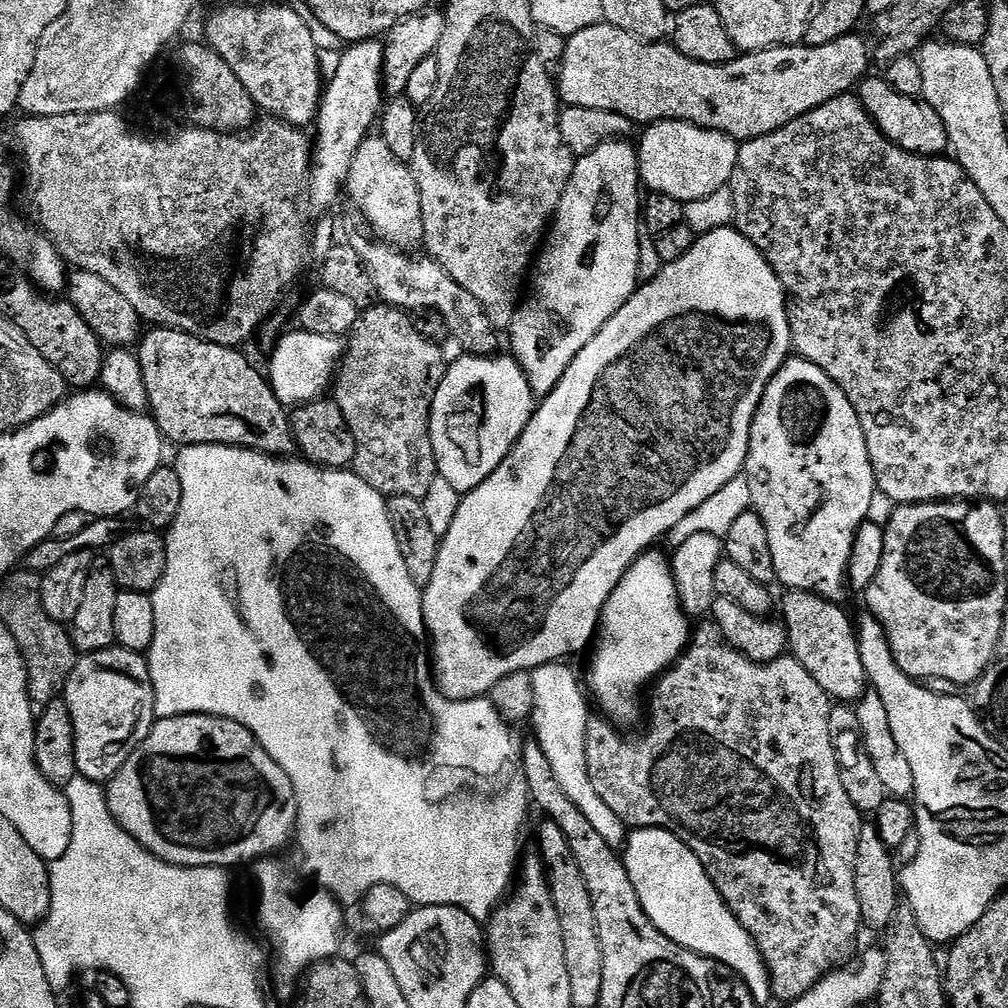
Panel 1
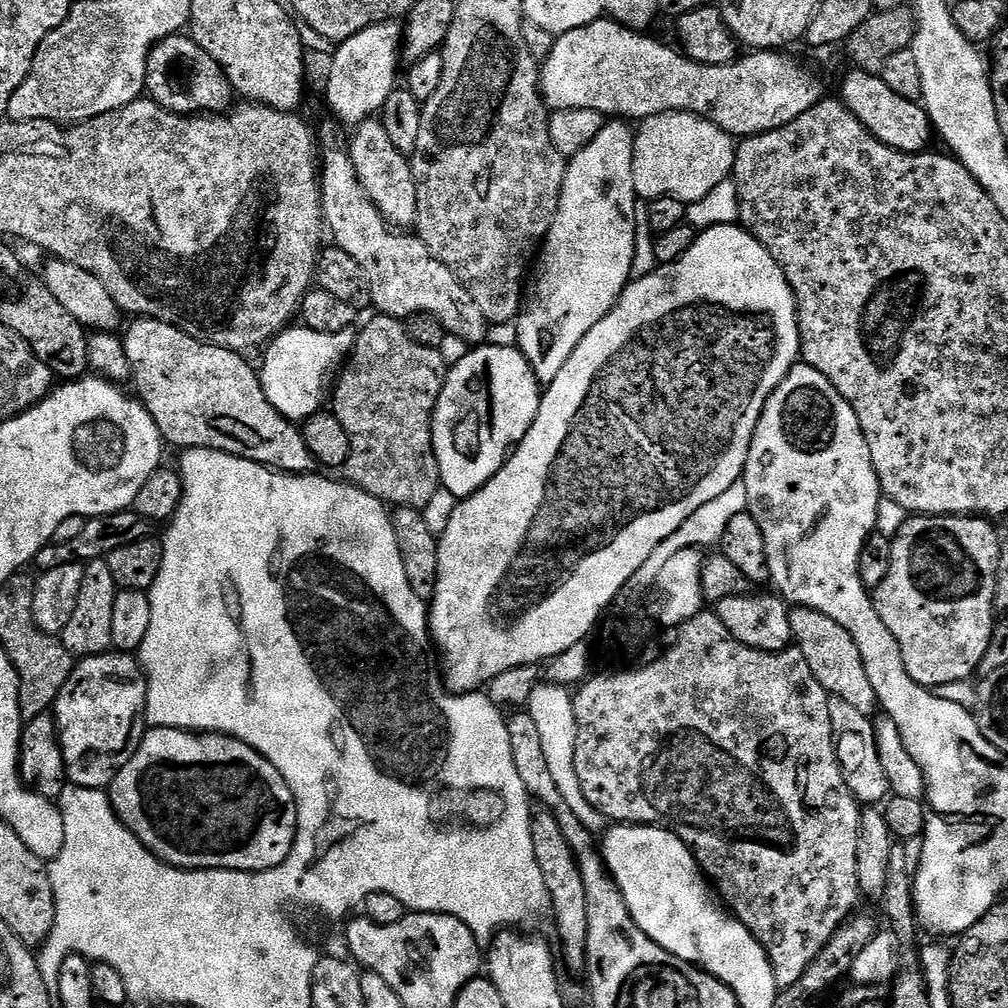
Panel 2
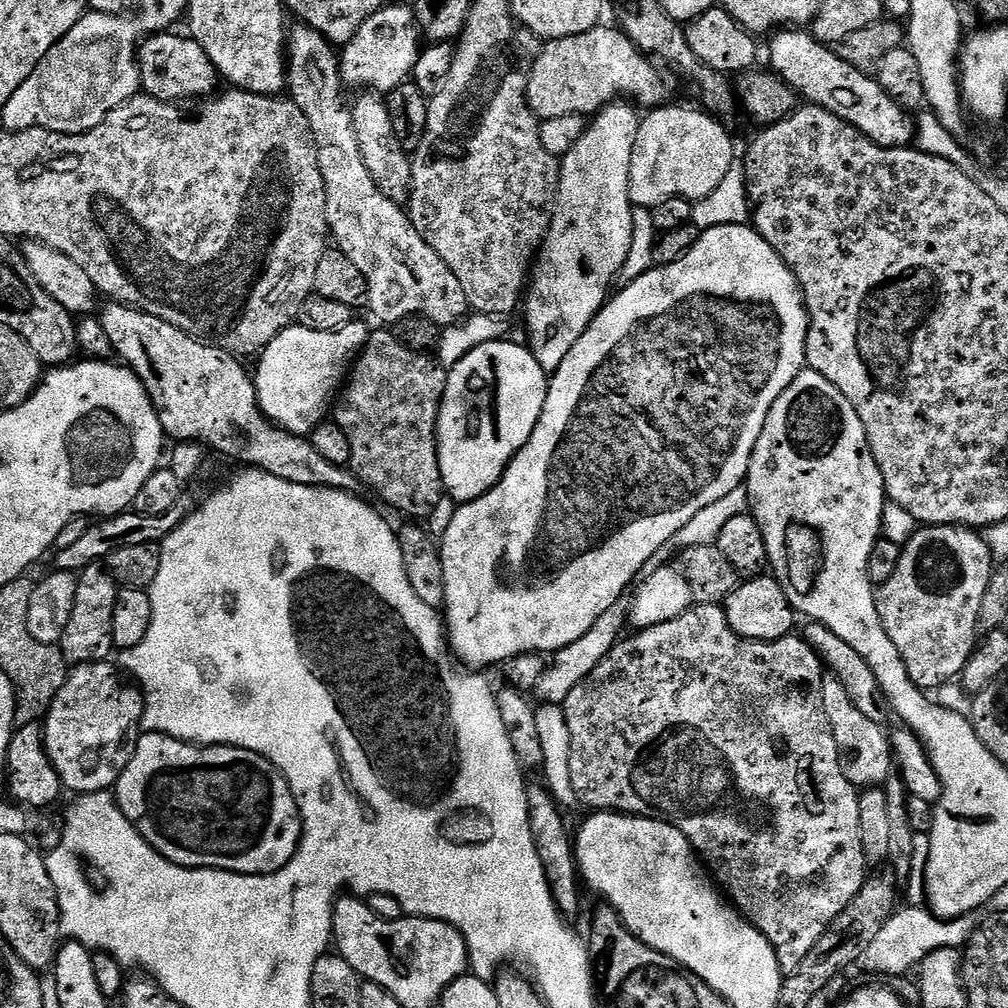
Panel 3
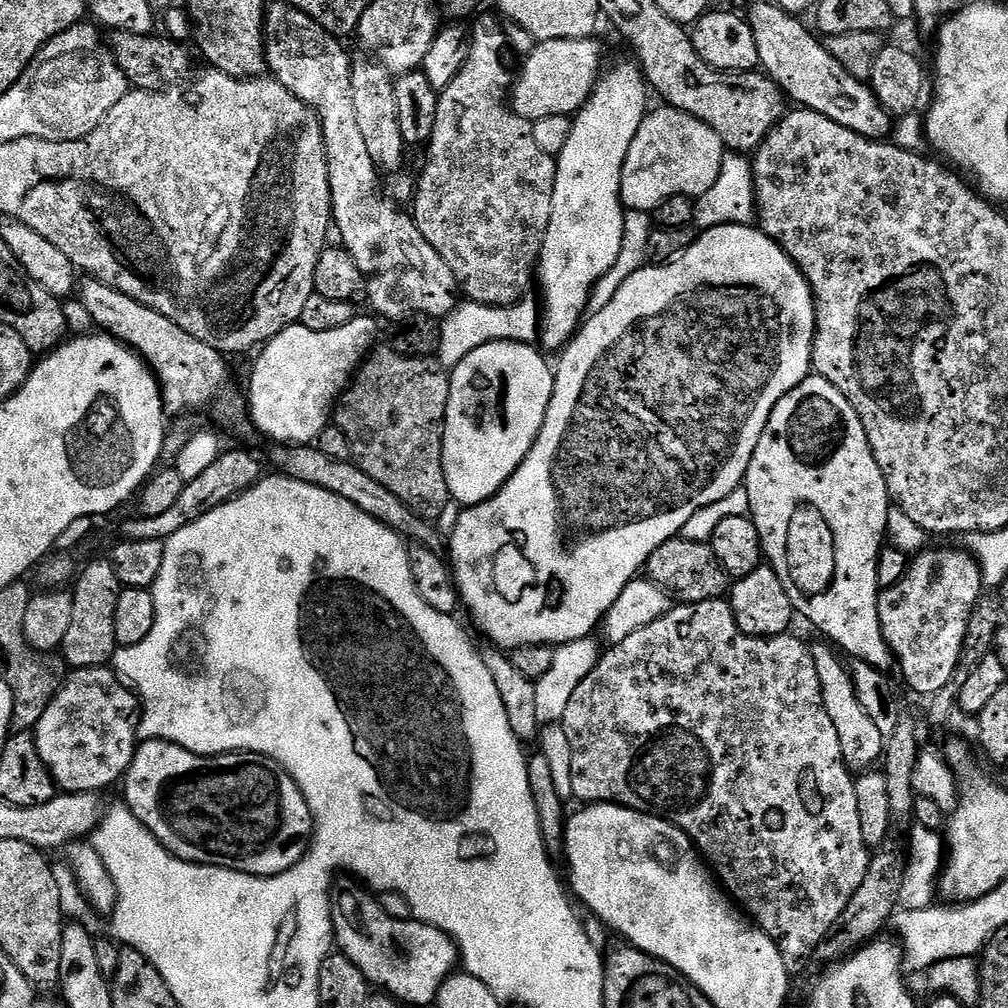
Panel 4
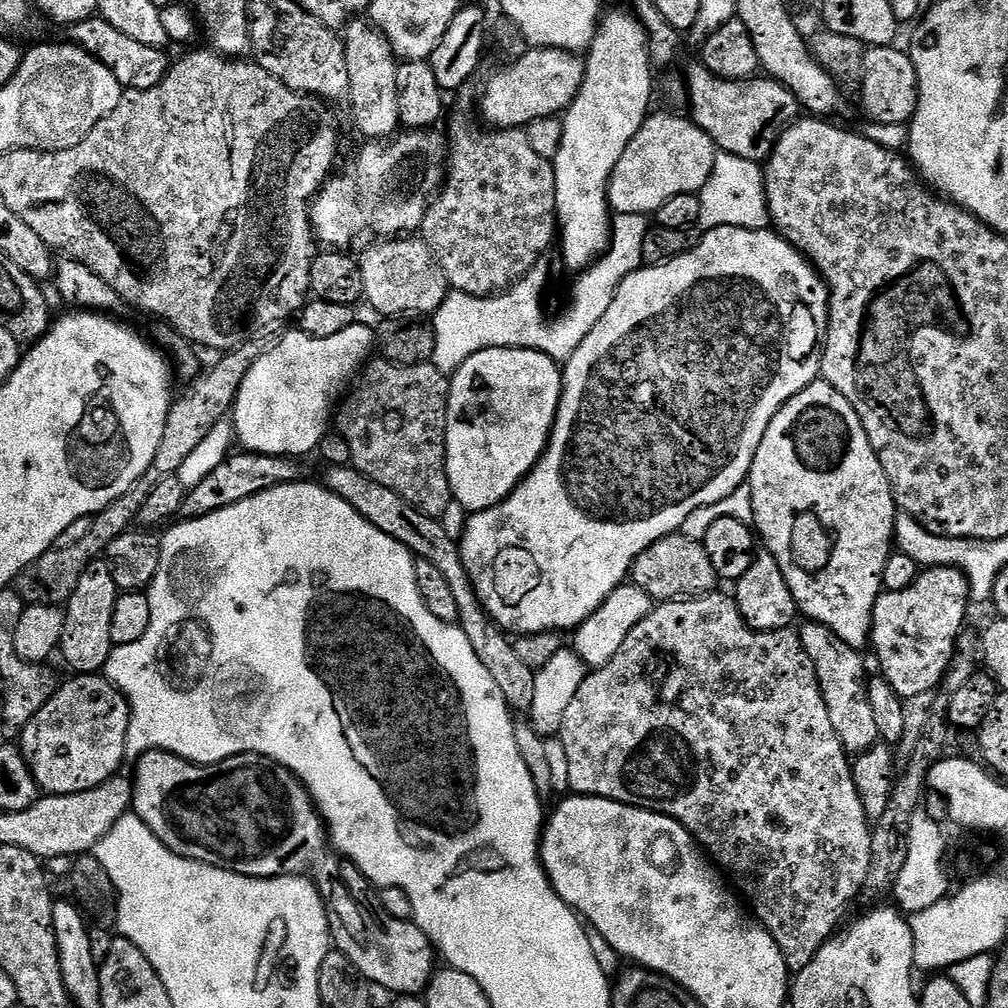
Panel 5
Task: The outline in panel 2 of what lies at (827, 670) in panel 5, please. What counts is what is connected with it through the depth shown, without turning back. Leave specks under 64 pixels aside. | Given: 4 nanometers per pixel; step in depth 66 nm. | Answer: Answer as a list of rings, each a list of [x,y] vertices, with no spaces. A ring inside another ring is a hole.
[[[831,697],[828,702],[832,741],[836,743],[836,757],[842,770],[842,778],[861,806],[880,806],[889,799],[892,787],[882,770],[882,758],[878,754],[876,726],[872,716],[862,714],[855,706],[842,702],[842,698]]]

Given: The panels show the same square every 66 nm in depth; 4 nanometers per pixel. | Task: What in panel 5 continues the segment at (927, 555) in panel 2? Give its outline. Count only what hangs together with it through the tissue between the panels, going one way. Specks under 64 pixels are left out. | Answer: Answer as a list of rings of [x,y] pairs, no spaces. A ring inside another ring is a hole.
[[[926,568],[912,586],[906,586],[906,590],[881,591],[872,611],[870,648],[876,651],[879,675],[887,680],[901,700],[914,698],[914,694],[933,692],[943,683],[952,655],[956,653],[956,639],[966,628],[964,619],[968,616],[968,604],[968,579],[956,568]]]

